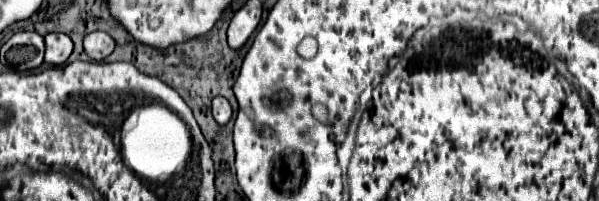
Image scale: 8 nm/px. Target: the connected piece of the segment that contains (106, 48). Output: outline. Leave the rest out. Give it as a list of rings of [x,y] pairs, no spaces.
[[[92,31],[84,37],[84,51],[94,61],[104,61],[114,51],[114,41],[108,33]]]

